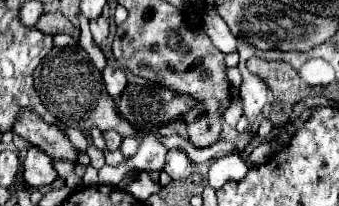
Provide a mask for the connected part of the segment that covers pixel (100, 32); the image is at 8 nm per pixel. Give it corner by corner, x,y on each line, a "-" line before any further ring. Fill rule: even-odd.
104,16
92,18
90,20
90,30
92,30
94,42
100,46
106,40
106,36
108,36
108,18
104,18

